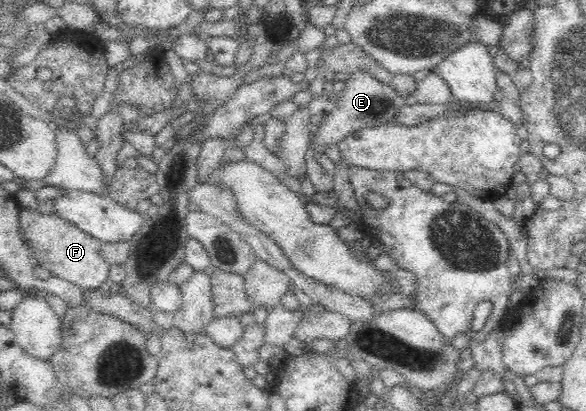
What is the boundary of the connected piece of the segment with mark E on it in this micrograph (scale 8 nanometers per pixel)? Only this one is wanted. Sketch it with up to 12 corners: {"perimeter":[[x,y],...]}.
{"perimeter":[[366,71],[351,72],[312,144],[324,153],[357,130],[393,123],[408,104]]}

